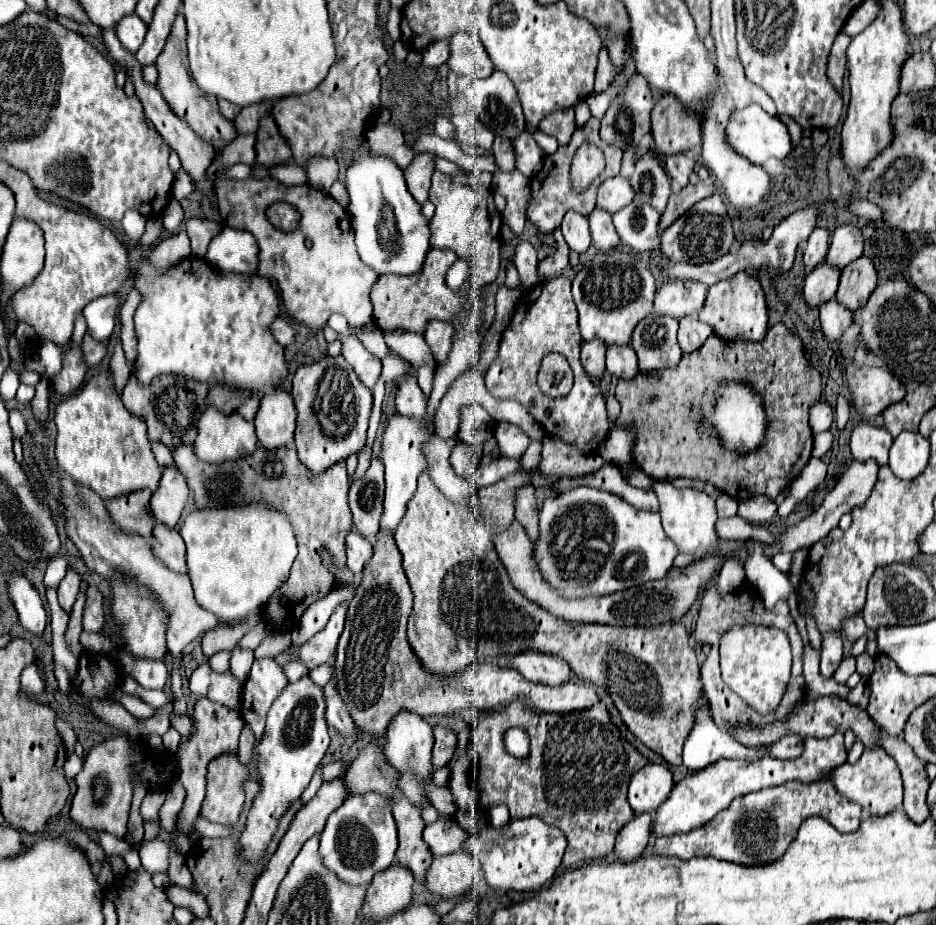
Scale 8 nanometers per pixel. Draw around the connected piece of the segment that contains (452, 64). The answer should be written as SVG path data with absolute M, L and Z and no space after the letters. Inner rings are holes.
M458 31L450 39L450 49L452 49L452 55L448 59L448 67L456 75L466 75L466 77L492 75L494 65L490 65L490 57L488 57L482 41L476 35L468 35L466 31Z

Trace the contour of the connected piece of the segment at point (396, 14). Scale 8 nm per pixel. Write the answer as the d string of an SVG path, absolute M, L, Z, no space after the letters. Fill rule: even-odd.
M390 10L388 13L388 21L386 24L387 32L394 41L398 41L401 37L400 23L402 13L400 10Z

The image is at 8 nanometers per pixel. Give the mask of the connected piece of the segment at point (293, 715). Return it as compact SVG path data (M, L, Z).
M304 675L296 683L288 683L284 693L272 703L266 729L260 743L256 741L254 751L260 755L256 761L256 773L260 777L260 791L252 801L246 827L238 837L238 855L244 863L262 861L268 843L272 841L280 815L284 815L290 805L302 795L306 785L310 783L316 767L320 765L328 745L328 727L324 719L324 695L318 685L312 683L308 675Z

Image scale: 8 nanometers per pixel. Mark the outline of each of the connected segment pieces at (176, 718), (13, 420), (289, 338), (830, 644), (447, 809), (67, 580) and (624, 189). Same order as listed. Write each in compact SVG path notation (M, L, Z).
M172 715L170 727L176 727L176 731L182 735L182 741L192 733L192 719L188 715Z
M10 411L10 429L14 439L22 439L26 435L26 423L20 411Z
M280 315L280 317L270 325L270 329L272 329L272 335L276 337L276 341L278 341L282 347L294 341L294 327L292 327L292 323L290 323L284 315Z
M830 631L822 635L822 659L820 673L822 677L832 677L842 661L842 637L838 631Z
M428 781L428 785L424 785L424 787L426 787L426 793L428 793L432 805L440 815L450 816L455 814L456 803L452 801L452 793L450 793L448 787L438 787L432 781Z
M68 569L66 577L62 579L62 583L58 587L58 601L66 613L72 611L72 605L76 601L78 591L80 591L80 581L82 581L80 575L74 569Z
M620 175L606 179L598 189L598 207L608 213L616 213L618 209L626 207L632 199L634 191L630 187L630 181Z

